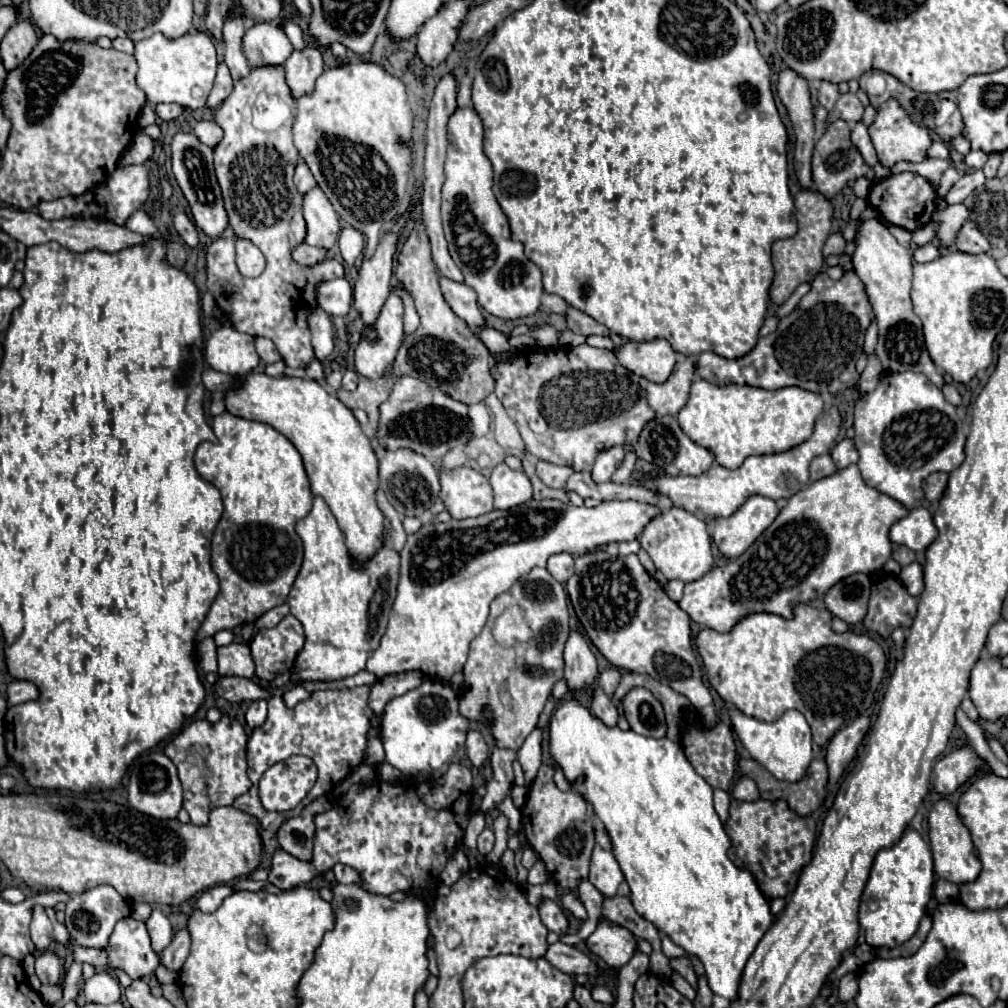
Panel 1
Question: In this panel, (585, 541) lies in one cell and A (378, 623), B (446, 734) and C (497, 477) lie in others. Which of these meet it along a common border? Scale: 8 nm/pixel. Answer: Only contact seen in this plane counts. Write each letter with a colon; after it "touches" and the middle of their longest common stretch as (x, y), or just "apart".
A: touches (389, 611)
B: touches (436, 680)
C: touches (513, 505)

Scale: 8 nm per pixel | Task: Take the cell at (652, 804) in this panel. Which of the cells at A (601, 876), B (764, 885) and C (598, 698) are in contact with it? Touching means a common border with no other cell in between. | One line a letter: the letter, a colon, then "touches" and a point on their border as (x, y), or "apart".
A: touches (613, 854)
B: touches (743, 868)
C: touches (600, 718)

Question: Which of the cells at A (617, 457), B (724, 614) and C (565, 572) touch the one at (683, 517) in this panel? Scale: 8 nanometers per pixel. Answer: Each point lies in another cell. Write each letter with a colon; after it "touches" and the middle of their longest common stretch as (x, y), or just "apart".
A: apart
B: touches (701, 576)
C: apart

